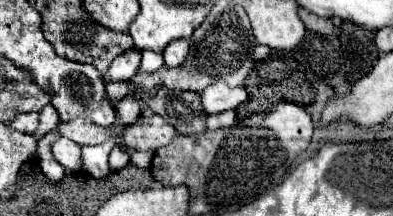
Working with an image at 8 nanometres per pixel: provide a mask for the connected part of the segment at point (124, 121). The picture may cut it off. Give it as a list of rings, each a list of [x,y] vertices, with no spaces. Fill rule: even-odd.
[[[127,95],[123,101],[115,103],[115,111],[117,111],[117,119],[121,121],[121,125],[131,125],[133,121],[139,119],[141,105],[133,95]]]

